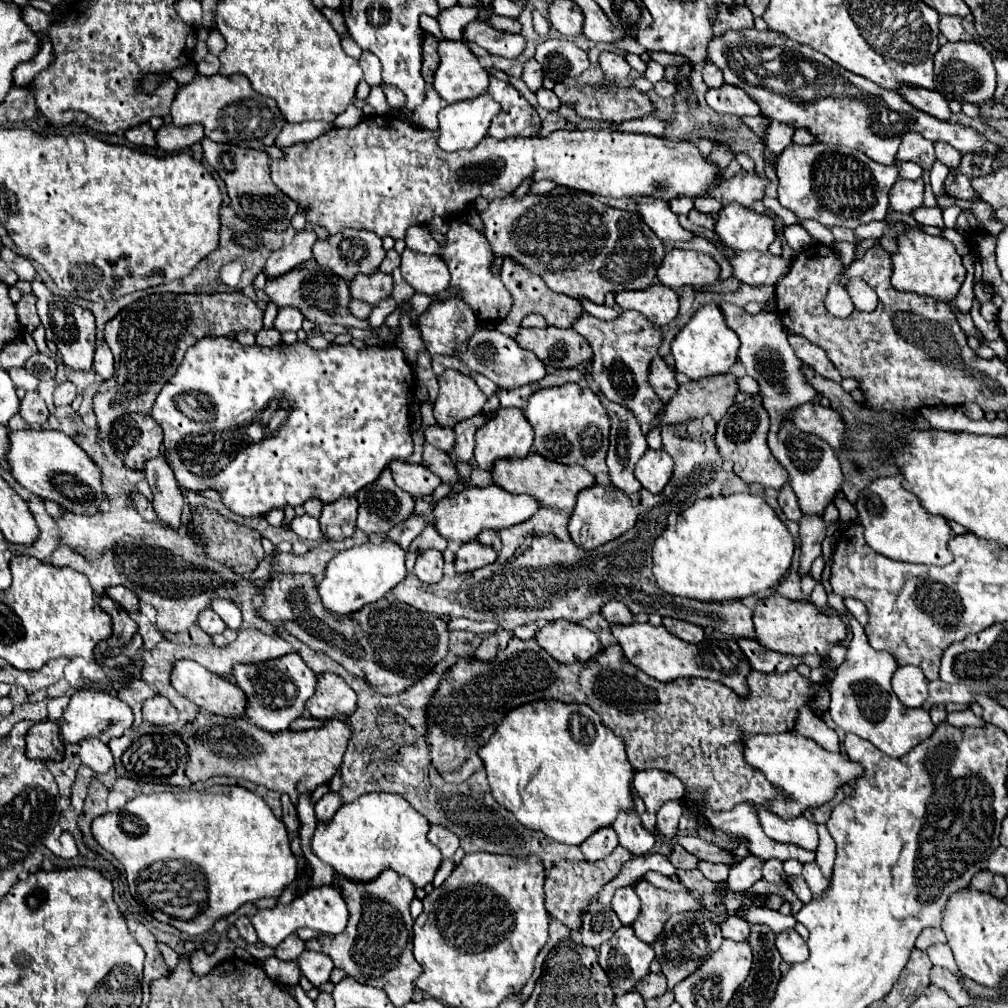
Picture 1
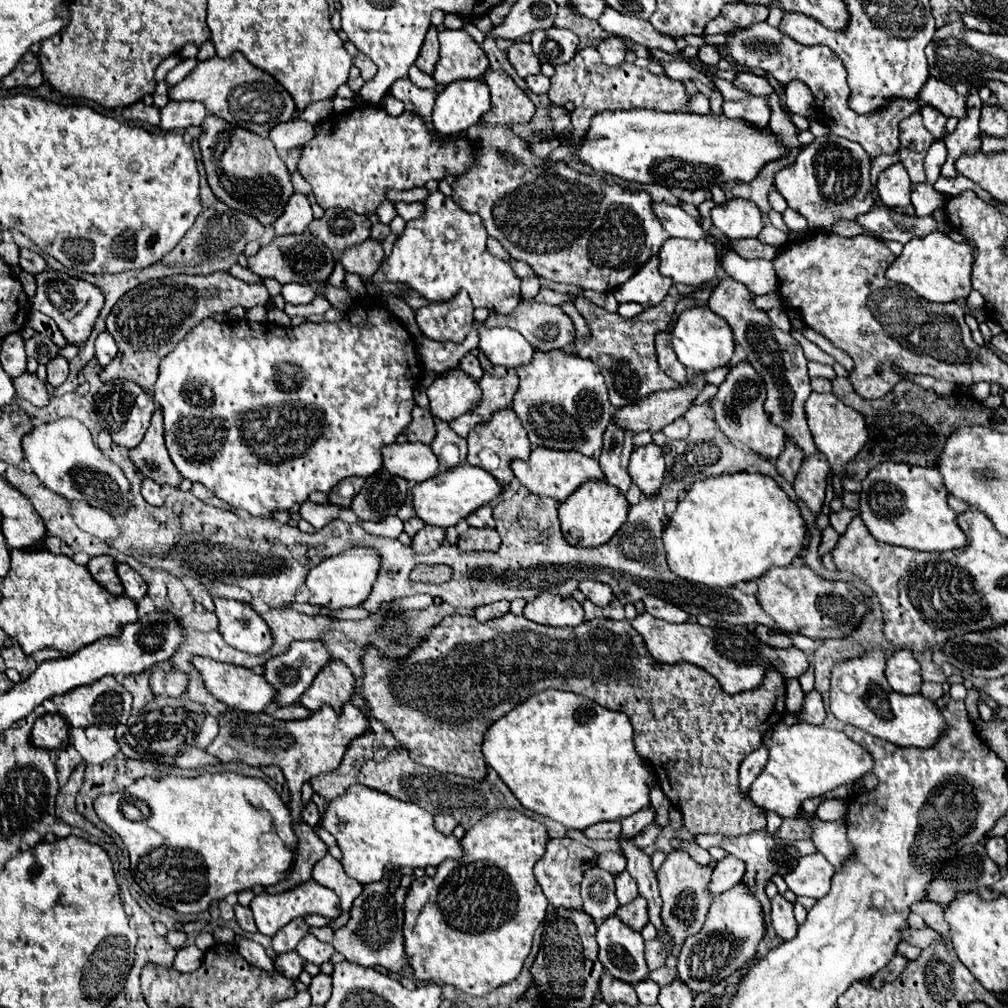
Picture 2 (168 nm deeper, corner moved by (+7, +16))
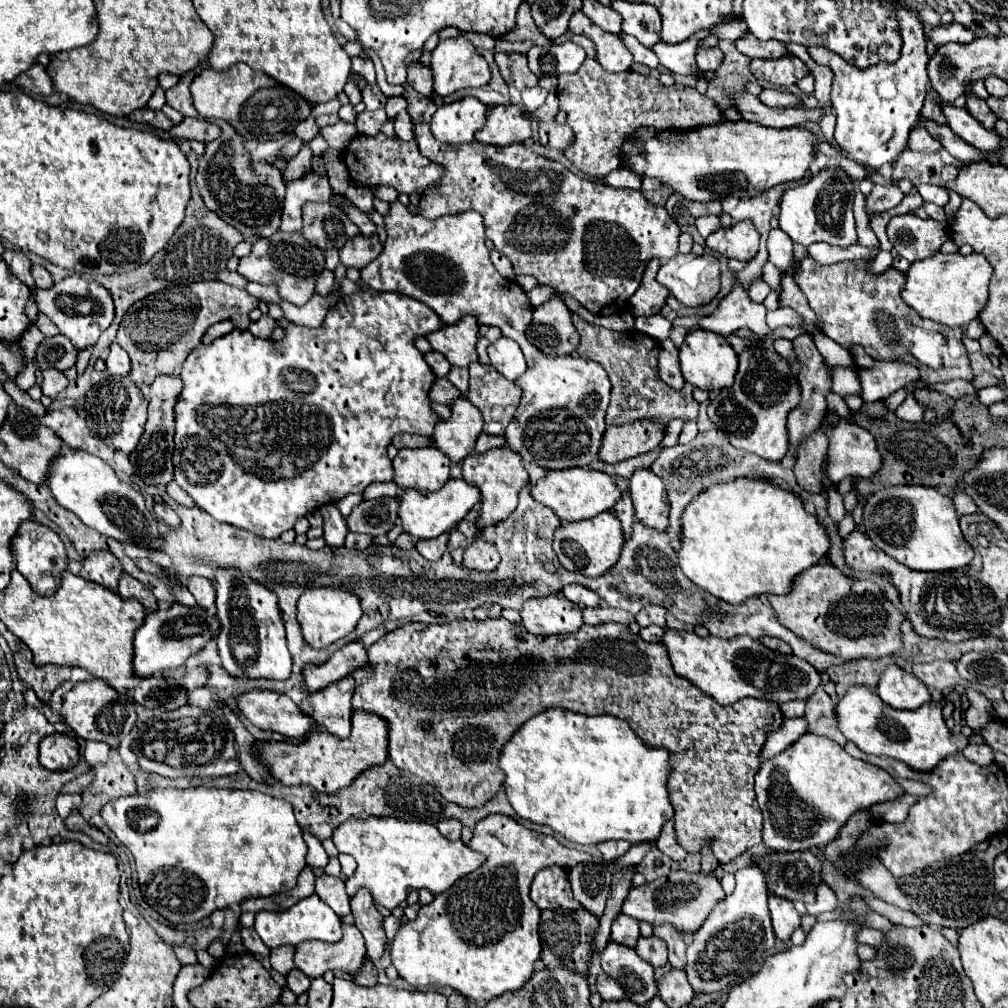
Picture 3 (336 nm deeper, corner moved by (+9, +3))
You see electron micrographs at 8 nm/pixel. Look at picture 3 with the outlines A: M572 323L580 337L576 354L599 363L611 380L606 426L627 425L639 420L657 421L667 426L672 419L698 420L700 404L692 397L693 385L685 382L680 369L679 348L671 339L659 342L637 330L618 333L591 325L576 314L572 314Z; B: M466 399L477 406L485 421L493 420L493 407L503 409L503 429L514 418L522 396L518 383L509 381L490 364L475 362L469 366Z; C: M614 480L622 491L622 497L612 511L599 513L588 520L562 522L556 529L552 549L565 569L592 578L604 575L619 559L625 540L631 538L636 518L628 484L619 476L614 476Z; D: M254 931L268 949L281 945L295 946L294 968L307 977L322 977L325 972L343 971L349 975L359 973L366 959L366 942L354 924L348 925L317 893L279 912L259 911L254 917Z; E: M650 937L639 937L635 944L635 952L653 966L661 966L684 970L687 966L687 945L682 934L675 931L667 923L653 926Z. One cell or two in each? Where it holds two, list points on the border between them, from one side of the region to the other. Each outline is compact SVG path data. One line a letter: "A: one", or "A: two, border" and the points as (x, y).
A: two, border (660, 342), (657, 356), (657, 368), (660, 378), (676, 389), (681, 388), (686, 382)
B: one
C: two, border (611, 512), (619, 522), (624, 540)
D: two, border (342, 922), (341, 937), (336, 942), (308, 939), (295, 946)
E: two, border (653, 934), (659, 936), (664, 941), (667, 947), (668, 964)

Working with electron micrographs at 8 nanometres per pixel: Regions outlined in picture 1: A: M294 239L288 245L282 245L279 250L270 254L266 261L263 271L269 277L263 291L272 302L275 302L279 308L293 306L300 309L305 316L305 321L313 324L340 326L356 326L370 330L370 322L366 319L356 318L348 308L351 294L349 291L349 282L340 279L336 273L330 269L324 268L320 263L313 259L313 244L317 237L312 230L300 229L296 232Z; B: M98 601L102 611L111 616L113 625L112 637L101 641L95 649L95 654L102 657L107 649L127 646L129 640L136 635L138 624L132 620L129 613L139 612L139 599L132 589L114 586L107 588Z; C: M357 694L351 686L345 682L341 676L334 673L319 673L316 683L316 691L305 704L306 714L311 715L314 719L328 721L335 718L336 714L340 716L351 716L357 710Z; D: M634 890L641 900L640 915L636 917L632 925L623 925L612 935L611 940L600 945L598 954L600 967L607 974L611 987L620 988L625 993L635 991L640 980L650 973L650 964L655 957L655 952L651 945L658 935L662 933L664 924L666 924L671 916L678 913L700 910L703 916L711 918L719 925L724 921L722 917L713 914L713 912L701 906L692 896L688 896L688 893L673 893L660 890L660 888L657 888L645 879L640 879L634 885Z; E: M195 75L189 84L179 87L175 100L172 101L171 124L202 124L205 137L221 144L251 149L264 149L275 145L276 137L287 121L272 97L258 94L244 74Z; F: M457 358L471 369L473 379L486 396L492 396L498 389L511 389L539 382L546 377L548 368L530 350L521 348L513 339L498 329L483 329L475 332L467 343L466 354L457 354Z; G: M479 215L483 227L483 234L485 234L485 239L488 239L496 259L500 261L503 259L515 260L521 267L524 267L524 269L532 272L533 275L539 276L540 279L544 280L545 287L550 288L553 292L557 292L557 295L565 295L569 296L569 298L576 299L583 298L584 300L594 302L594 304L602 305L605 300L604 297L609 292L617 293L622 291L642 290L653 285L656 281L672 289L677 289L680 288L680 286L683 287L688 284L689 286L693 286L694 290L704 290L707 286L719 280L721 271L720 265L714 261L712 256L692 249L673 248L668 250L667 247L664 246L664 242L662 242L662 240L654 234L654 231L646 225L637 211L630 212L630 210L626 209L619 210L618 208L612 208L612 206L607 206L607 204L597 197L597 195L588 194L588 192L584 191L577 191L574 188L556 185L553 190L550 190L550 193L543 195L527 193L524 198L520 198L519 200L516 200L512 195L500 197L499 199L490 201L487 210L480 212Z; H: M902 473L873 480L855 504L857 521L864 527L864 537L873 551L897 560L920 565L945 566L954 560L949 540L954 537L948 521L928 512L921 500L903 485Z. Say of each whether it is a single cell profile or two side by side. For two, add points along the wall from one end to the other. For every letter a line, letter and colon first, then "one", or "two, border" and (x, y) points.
A: two, border (312, 259), (306, 259), (282, 274), (269, 277)
B: two, border (105, 592), (117, 602), (129, 612)
C: one
D: two, border (631, 925), (633, 932), (650, 945)
E: one
F: two, border (473, 375), (479, 373), (487, 377), (498, 388)
G: two, border (667, 249), (656, 270), (657, 280)
H: one

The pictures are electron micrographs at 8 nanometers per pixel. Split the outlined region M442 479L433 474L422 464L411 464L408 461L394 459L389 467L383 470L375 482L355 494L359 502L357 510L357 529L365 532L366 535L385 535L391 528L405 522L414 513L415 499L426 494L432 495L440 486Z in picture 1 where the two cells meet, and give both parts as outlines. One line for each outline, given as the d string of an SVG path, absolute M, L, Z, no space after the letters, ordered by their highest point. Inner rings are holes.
M394 459L389 464L389 470L396 485L415 499L426 494L432 495L442 483L437 474L433 474L422 464Z
M389 467L355 498L359 502L356 526L366 535L385 535L414 513L415 498L396 485Z

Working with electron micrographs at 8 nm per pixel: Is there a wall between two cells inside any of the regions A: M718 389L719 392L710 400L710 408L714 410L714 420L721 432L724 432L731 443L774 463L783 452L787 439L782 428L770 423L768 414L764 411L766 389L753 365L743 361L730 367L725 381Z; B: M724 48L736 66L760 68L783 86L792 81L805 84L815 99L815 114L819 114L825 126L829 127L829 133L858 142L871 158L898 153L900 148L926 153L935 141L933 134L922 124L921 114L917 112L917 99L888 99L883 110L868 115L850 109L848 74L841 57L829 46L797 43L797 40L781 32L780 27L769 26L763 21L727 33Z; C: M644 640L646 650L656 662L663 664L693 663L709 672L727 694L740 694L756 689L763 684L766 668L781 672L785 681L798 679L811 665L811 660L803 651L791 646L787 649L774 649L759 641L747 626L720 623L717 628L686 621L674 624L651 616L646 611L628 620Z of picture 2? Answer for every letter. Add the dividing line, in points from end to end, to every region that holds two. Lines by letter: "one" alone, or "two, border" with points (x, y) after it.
A: one
B: two, border (916, 112), (911, 113), (898, 124), (898, 139), (901, 147)
C: one

